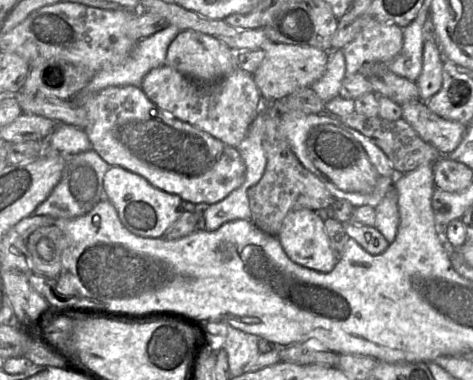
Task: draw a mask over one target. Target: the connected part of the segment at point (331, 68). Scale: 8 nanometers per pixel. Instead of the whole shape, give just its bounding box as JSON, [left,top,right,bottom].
[310,49,345,102]

